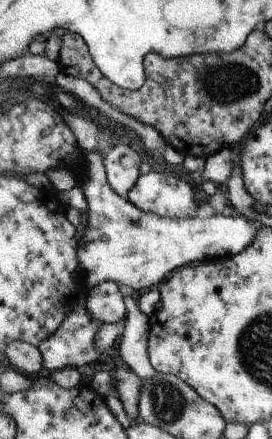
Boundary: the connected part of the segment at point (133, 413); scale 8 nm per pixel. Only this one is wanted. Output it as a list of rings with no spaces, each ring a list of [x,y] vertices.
[[[116,369],[111,373],[116,395],[122,401],[127,417],[133,422],[138,419],[138,401],[143,380],[132,370]]]

